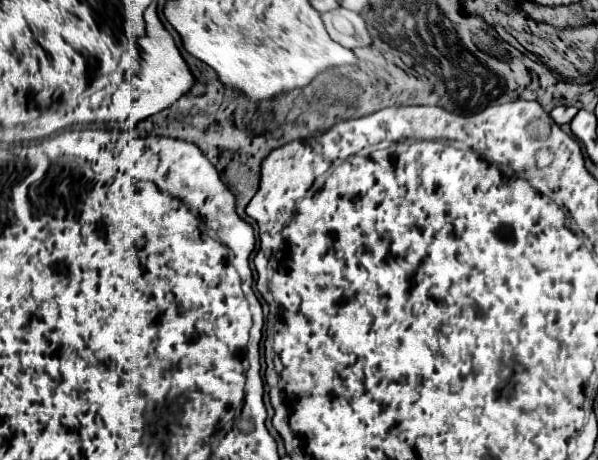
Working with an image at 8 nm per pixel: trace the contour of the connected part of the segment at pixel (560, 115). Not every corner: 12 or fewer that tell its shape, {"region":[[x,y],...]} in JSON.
{"region":[[555,107],[549,115],[557,125],[571,123],[577,107]]}

